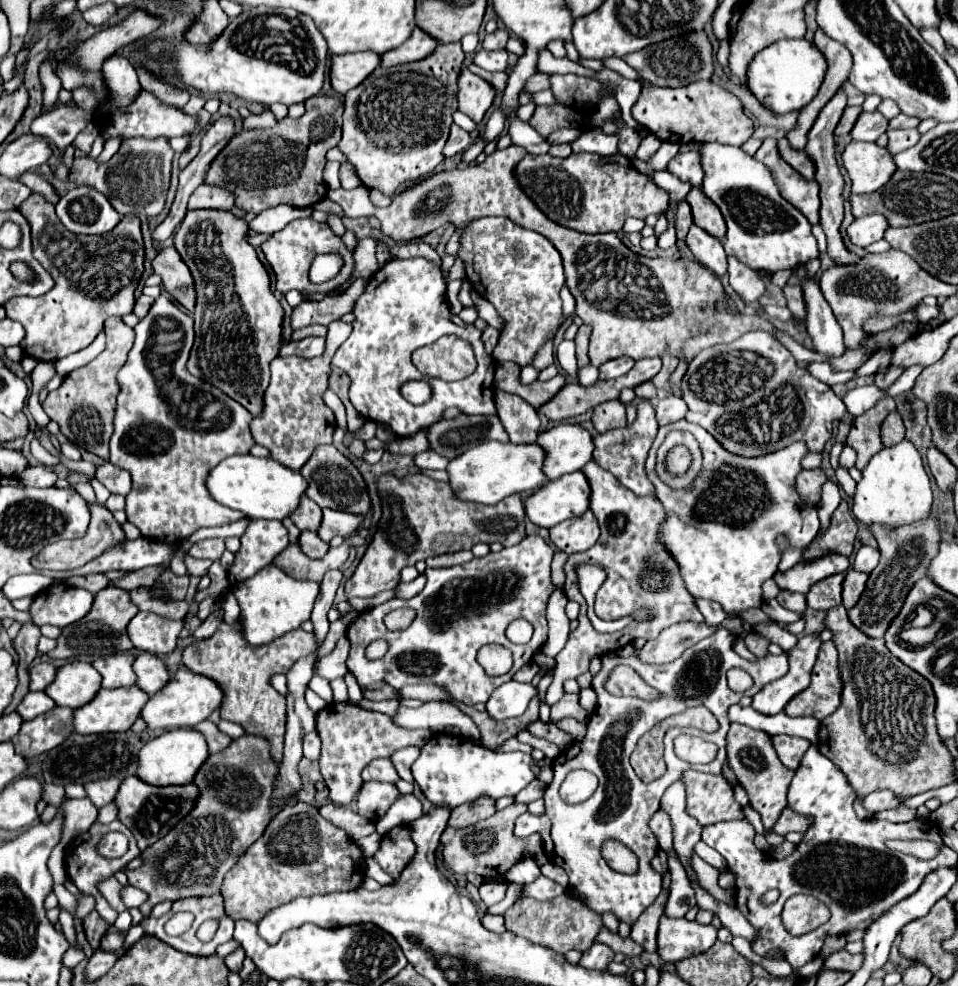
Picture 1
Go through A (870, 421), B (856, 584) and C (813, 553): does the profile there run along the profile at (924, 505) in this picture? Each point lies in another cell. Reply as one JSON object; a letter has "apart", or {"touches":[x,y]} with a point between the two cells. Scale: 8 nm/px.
{"A":{"touches":[872,456]},"B":"apart","C":{"touches":[853,515]}}

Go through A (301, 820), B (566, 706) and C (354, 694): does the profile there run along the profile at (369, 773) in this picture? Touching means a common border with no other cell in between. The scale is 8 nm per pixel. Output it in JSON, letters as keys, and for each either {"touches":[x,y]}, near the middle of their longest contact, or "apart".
{"A":"apart","B":"apart","C":"apart"}

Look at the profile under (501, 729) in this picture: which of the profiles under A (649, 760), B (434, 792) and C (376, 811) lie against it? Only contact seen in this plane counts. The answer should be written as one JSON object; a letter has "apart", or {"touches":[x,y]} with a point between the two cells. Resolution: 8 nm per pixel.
{"A":"apart","B":{"touches":[485,747]},"C":"apart"}

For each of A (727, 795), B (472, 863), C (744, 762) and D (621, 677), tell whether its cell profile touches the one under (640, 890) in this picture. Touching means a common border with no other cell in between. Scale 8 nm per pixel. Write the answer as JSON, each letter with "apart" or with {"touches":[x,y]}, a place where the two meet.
{"A":{"touches":[700,771]},"B":{"touches":[514,826]},"C":{"touches":[726,741]},"D":{"touches":[632,695]}}

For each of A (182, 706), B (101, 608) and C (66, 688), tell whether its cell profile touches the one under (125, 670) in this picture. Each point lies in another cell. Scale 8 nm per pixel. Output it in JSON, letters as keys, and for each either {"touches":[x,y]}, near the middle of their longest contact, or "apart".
{"A":"apart","B":{"touches":[123,651]},"C":{"touches":[98,673]}}

